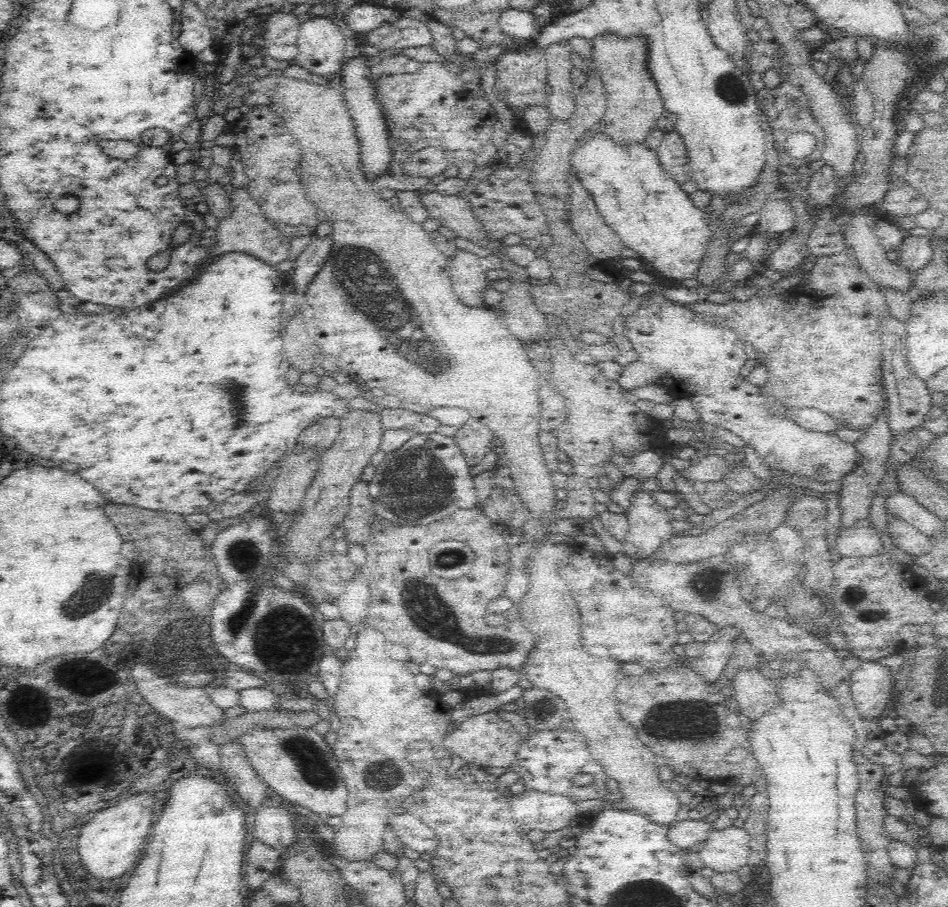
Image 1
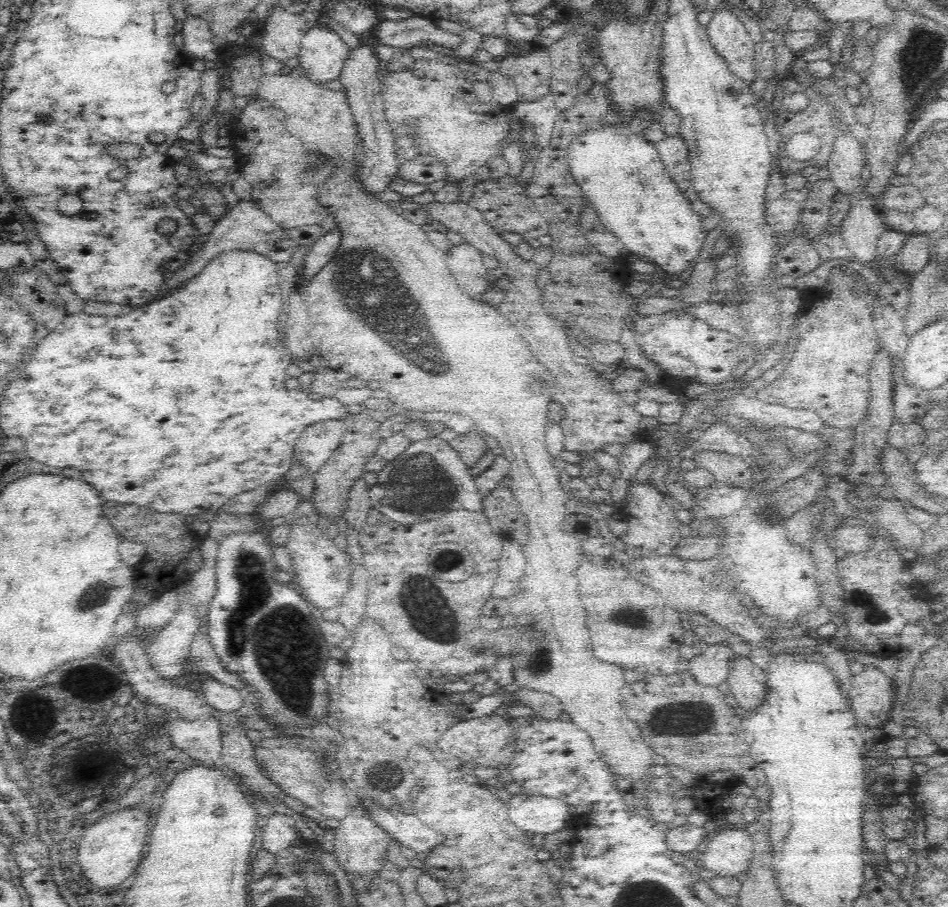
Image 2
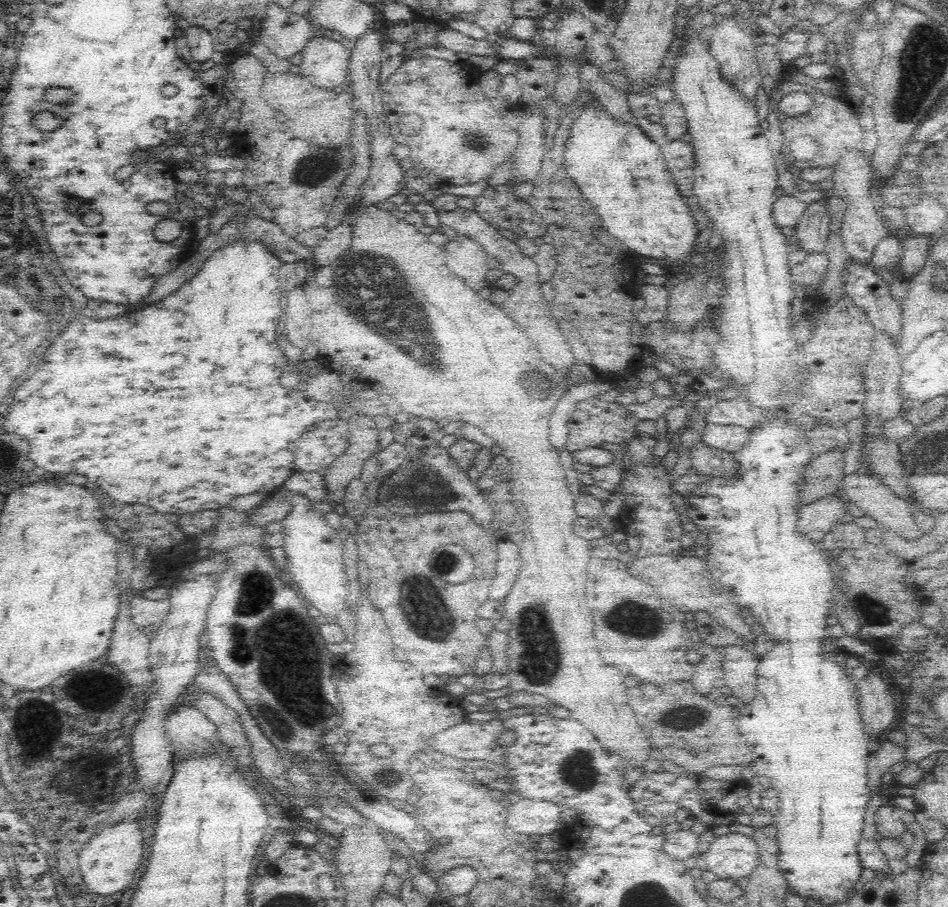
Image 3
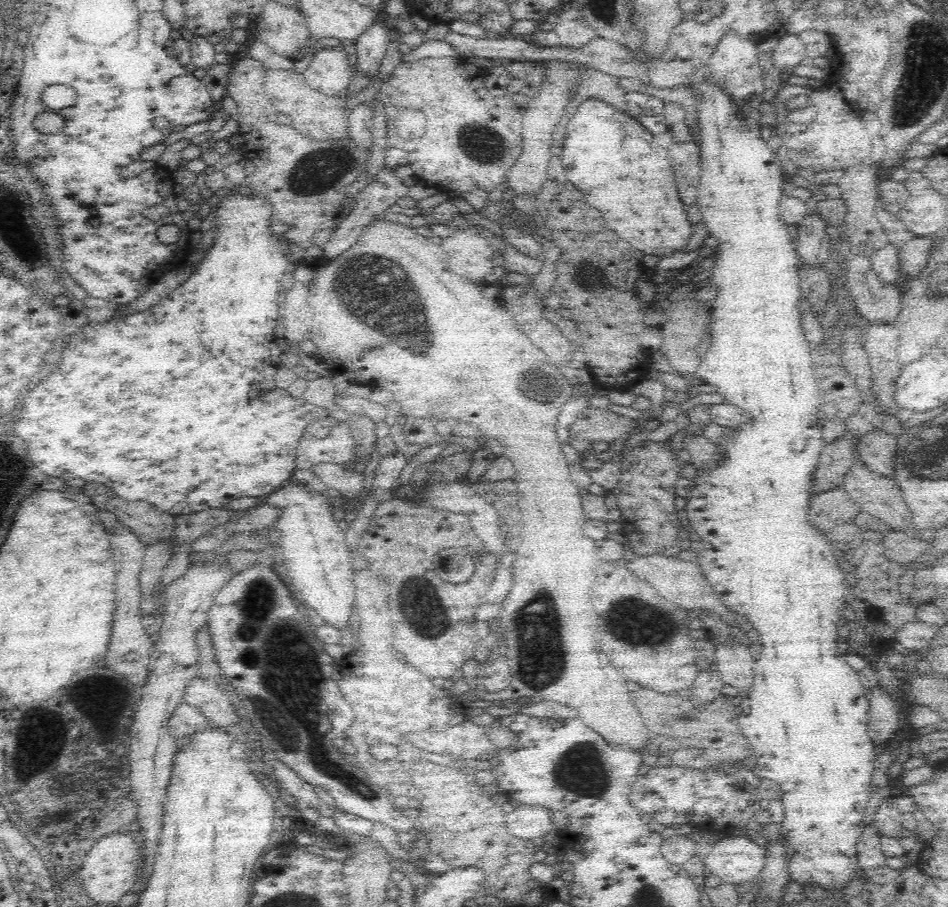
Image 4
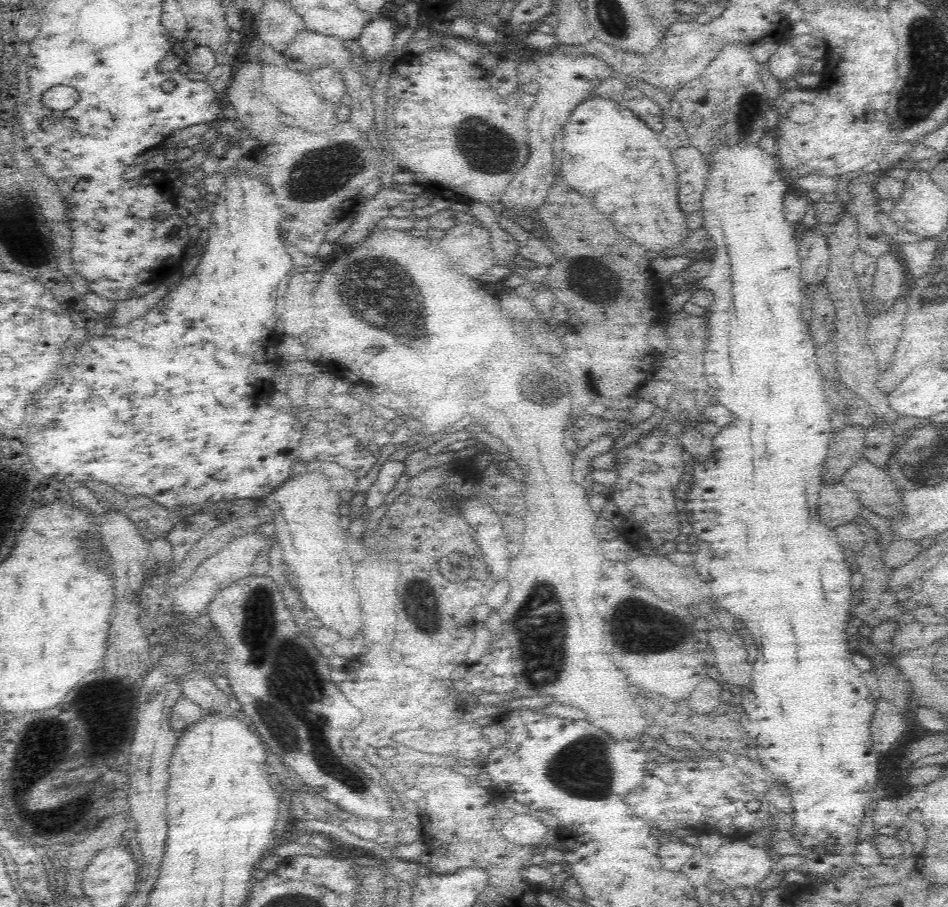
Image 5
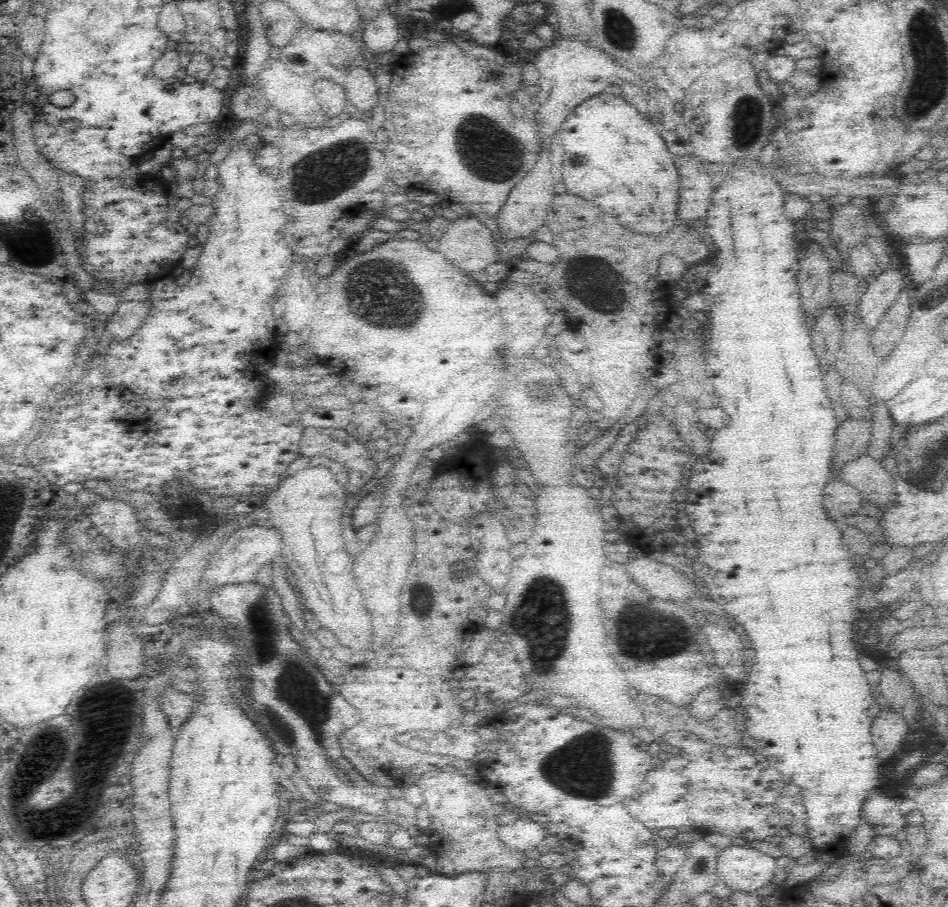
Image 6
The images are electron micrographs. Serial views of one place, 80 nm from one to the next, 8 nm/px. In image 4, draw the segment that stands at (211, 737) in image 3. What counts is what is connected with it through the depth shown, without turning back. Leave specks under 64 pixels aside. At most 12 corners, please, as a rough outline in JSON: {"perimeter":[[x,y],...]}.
{"perimeter":[[183,700],[168,727],[180,742],[209,723],[197,706]]}

